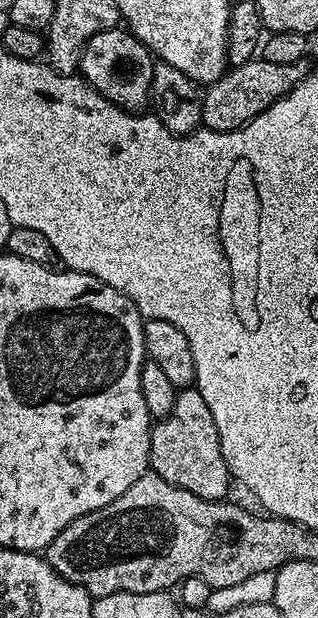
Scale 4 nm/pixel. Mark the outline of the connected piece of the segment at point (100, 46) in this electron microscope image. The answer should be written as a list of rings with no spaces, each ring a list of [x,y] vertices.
[[[115,28],[96,32],[96,36],[86,41],[80,74],[93,90],[100,92],[100,96],[113,102],[115,106],[122,110],[138,112],[149,103],[155,61],[150,49],[143,46],[140,39],[130,33],[129,29]]]

